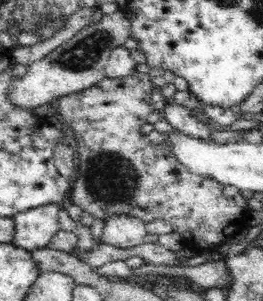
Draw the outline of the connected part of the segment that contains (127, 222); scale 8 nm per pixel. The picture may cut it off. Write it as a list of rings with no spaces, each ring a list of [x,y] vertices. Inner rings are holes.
[[[112,214],[104,220],[102,243],[124,249],[139,246],[148,234],[144,223],[127,214]]]

